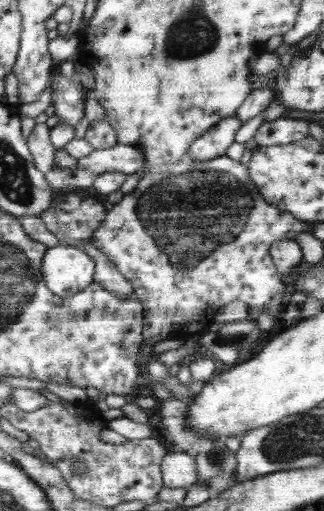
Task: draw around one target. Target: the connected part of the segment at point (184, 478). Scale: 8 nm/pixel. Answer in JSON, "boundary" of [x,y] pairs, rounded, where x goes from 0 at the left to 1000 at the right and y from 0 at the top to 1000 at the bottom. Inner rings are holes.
{"boundary":[[[571,885],[525,886],[497,908],[497,918],[506,922],[506,951],[528,957],[580,957],[614,941],[611,910],[599,894]]]}

